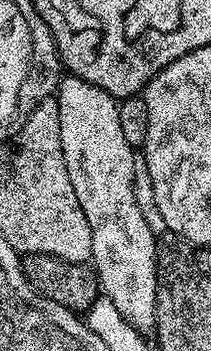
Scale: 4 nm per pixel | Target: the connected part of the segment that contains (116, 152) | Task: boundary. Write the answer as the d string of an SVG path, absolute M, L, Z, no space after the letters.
M65 74L61 78L55 92L54 98L58 105L58 129L62 133L62 157L66 161L66 173L70 173L70 185L74 185L74 193L78 193L78 205L82 205L82 213L86 213L86 221L90 225L90 237L92 238L92 257L91 266L94 268L94 274L98 280L99 290L103 298L114 303L114 306L120 311L122 317L134 327L134 329L143 333L152 333L156 329L156 247L158 239L152 236L152 227L148 224L148 219L144 216L144 211L140 208L140 203L136 200L136 167L138 171L138 155L134 148L126 141L121 130L119 120L118 103L112 95L97 85L92 85L88 81L80 80L78 76Z

